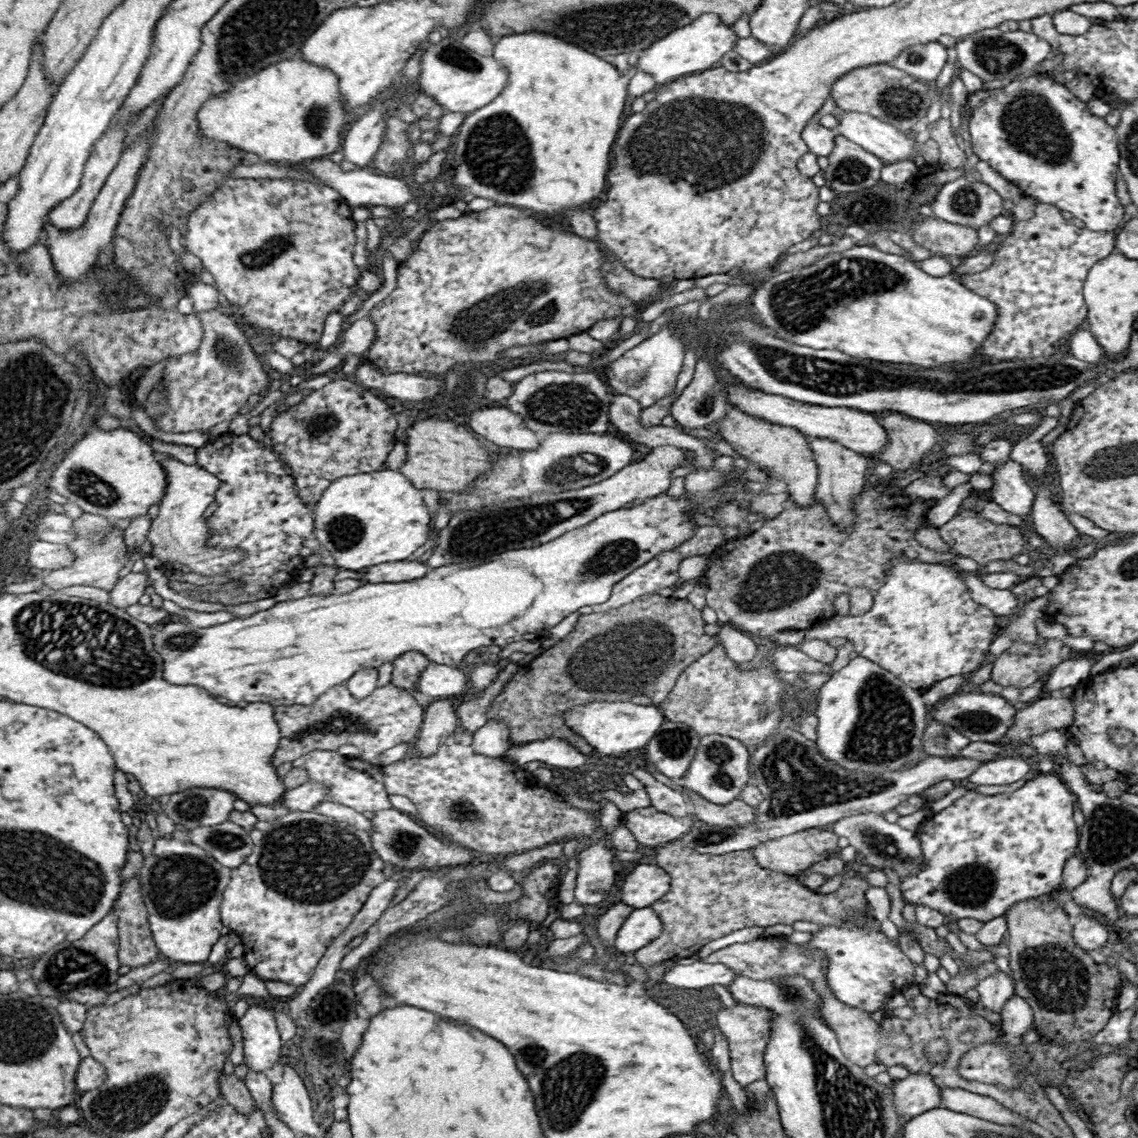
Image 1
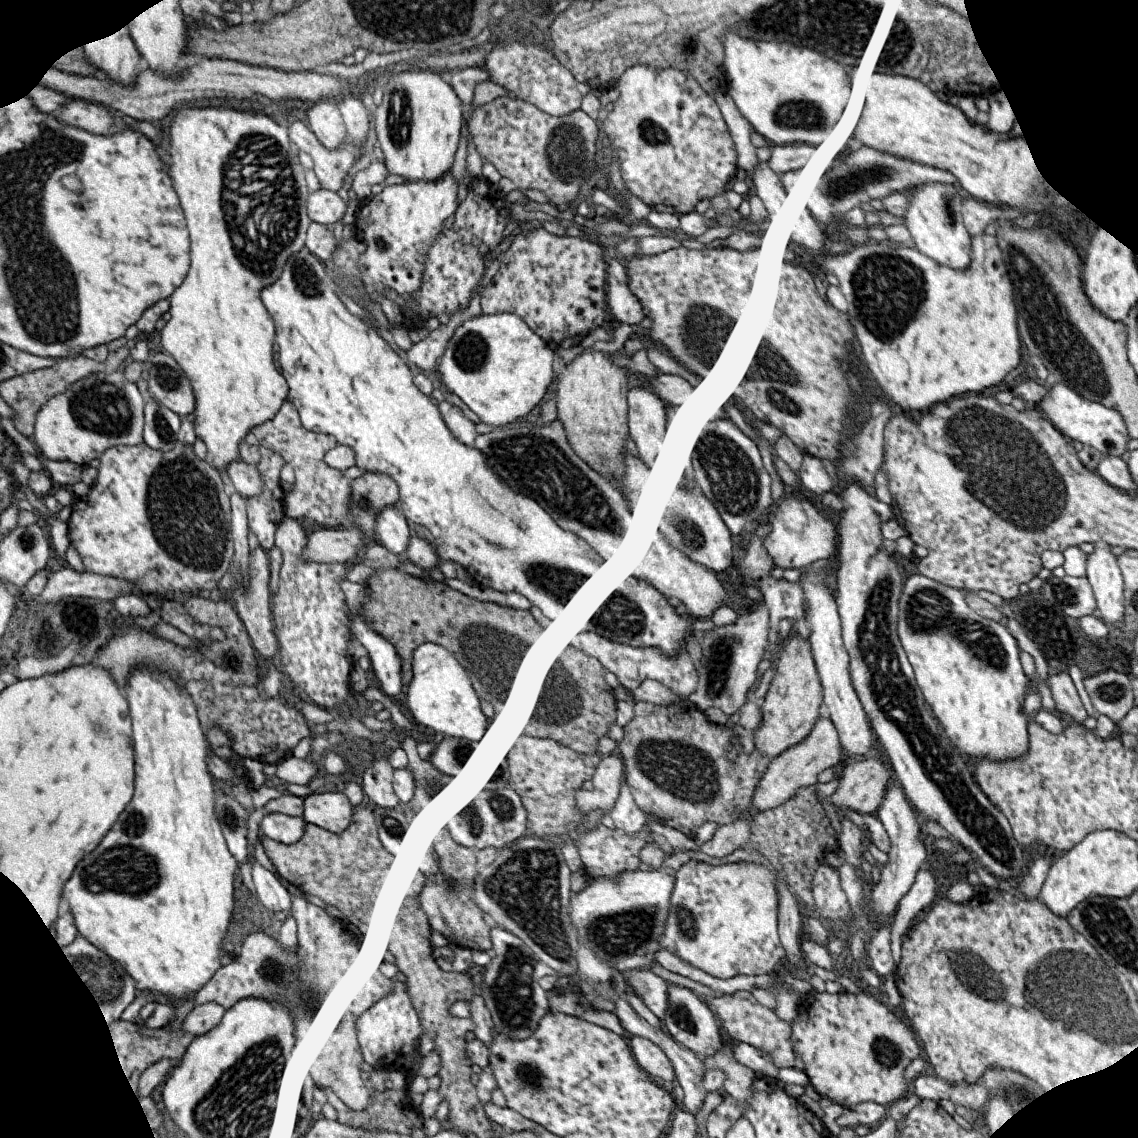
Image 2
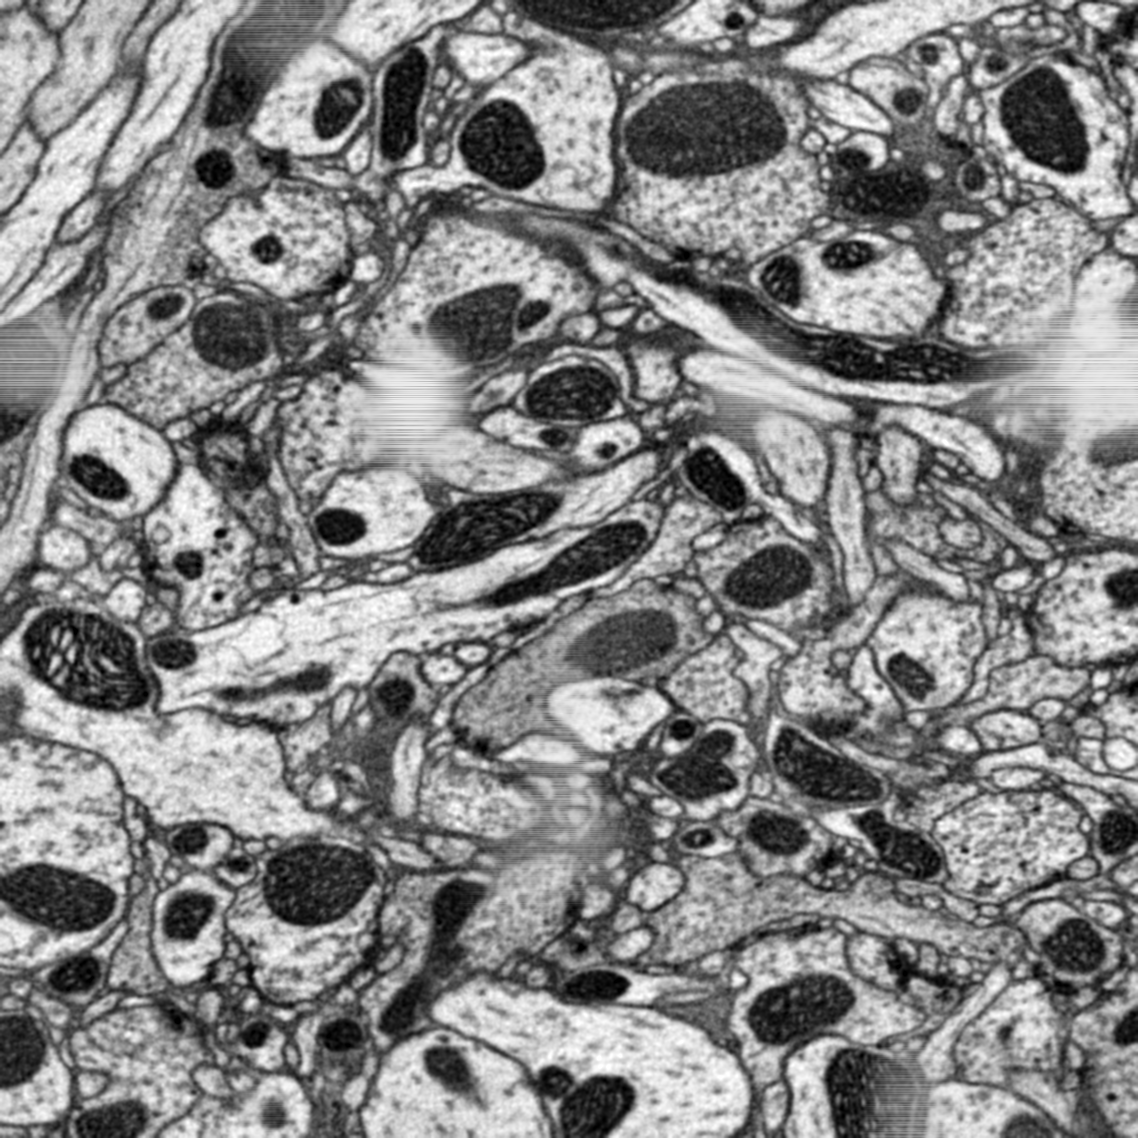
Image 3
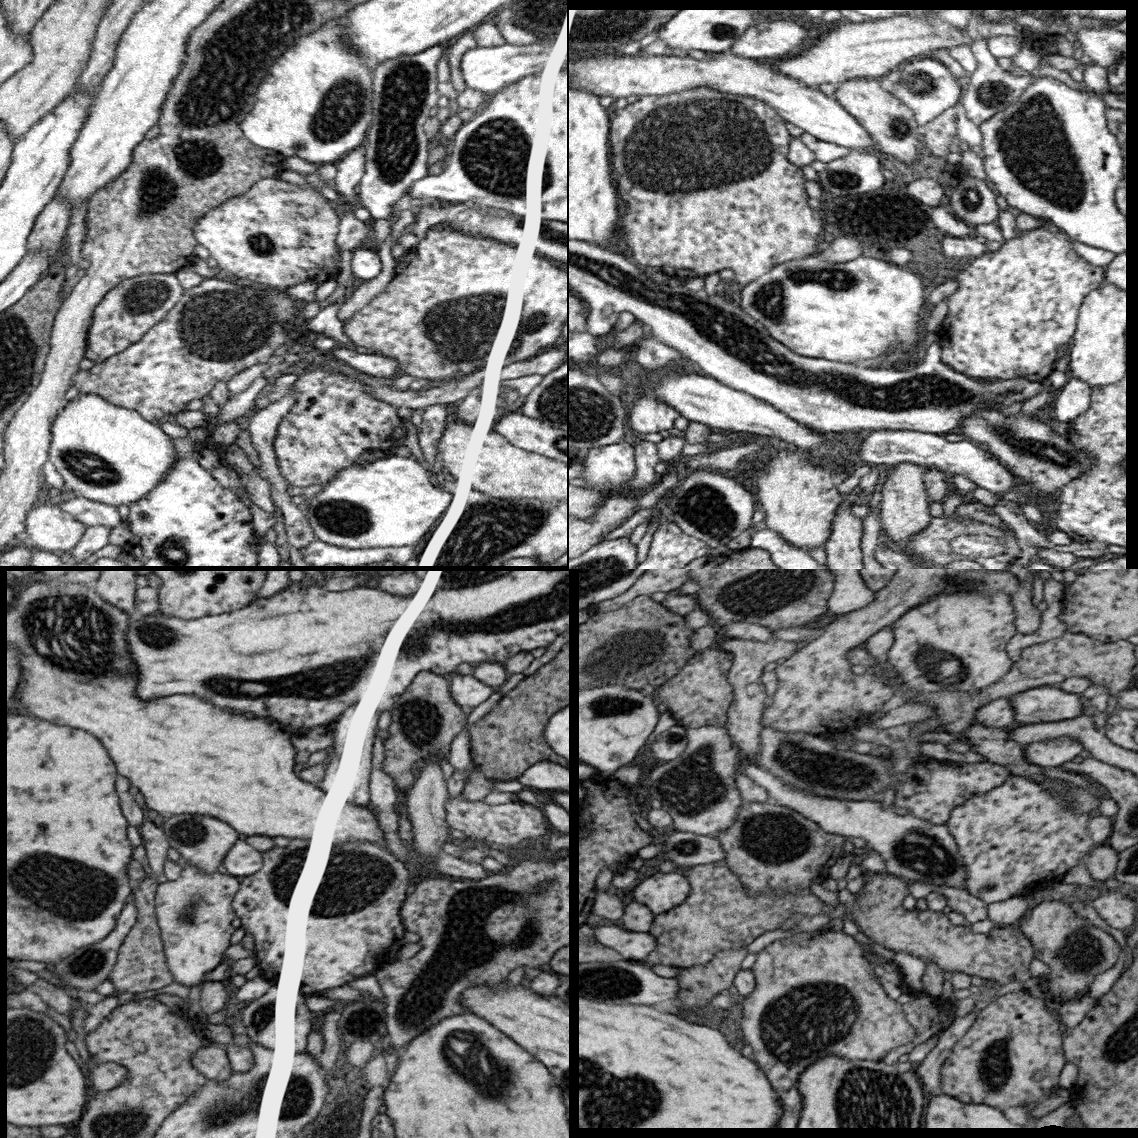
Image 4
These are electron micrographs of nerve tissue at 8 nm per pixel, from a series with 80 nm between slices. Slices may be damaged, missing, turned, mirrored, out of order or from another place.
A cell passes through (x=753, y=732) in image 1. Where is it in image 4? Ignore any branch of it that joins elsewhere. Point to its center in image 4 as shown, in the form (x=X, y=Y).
(x=697, y=696)

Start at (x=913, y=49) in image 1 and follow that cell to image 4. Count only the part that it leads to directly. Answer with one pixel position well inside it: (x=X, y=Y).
(x=928, y=87)

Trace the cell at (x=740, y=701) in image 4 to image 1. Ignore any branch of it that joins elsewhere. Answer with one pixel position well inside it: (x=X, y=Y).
(x=740, y=647)

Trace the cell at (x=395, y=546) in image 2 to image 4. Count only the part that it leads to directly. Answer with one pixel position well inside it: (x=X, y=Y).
(x=466, y=692)

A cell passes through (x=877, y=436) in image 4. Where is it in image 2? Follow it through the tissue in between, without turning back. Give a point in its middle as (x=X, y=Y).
(x=906, y=856)

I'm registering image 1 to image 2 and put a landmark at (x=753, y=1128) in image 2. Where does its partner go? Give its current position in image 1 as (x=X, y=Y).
(x=1116, y=721)

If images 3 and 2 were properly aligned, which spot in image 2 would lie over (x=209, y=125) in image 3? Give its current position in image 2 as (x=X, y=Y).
(x=721, y=16)

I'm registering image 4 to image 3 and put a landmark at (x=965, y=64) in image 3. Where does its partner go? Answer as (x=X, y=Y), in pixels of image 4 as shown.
(x=959, y=90)

